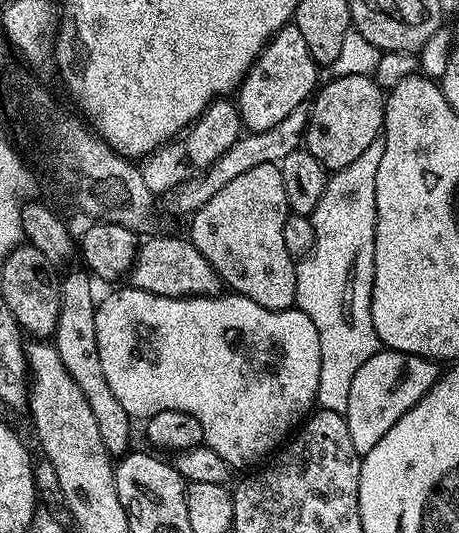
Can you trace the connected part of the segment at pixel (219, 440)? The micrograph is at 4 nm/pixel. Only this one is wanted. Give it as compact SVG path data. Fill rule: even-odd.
M123 285L119 291L112 292L103 303L101 300L96 306L96 349L100 349L100 366L104 369L104 381L108 381L112 393L116 393L116 401L124 405L124 409L131 417L145 421L160 413L160 409L180 409L184 413L192 413L192 417L200 421L200 429L204 429L205 446L216 449L216 453L224 457L224 461L231 469L238 469L245 463L257 464L265 460L311 414L318 397L320 333L316 333L316 325L312 325L312 317L297 309L289 311L264 309L264 305L256 305L256 301L237 293L195 295L177 299L160 297L156 293Z

